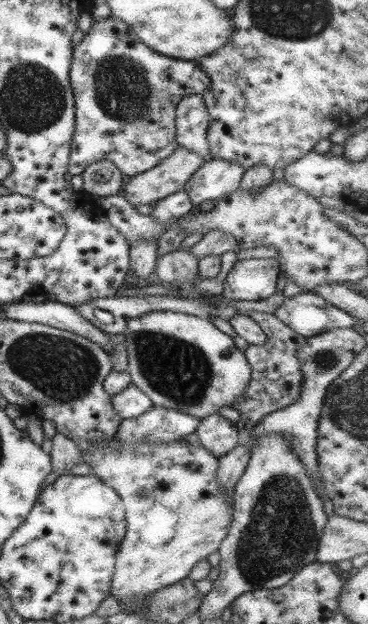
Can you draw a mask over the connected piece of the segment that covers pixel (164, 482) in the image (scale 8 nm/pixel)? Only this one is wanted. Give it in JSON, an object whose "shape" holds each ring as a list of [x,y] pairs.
{"shape":[[[115,436],[99,440],[94,450],[80,451],[80,463],[87,463],[101,484],[119,495],[125,510],[126,530],[115,554],[115,573],[110,595],[117,601],[163,589],[187,577],[191,567],[218,551],[232,520],[232,501],[223,499],[217,485],[218,458],[200,445],[184,441],[126,444]]]}

